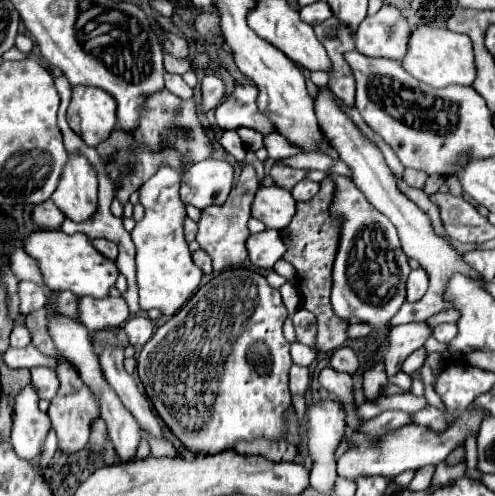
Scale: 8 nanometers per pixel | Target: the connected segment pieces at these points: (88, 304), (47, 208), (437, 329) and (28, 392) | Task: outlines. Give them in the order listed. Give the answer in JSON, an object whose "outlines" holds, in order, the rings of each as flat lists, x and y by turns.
{"outlines":[[[82,296,80,298,80,322,90,330,104,330,104,328,118,328,128,320,128,304,124,304,122,298,92,298]],[[46,200,44,204,38,204,32,212,32,220,38,228,48,228,48,230,56,230,60,228,60,224,64,222,64,212,52,202]],[[438,324,432,328,432,336,438,340,438,342,450,342,454,336,456,336,456,324]],[[26,384,12,404,12,434,10,442,14,452,32,460,42,452,46,434,50,430,50,418,38,408,38,392,32,384]]]}

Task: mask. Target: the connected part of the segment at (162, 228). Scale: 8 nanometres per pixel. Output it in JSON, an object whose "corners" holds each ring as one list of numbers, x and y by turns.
{"corners":[[162,166,148,182,140,186,140,204,146,208,146,214,136,228,132,230,132,240,136,244,136,266,138,266,138,288,140,288,140,308,146,312,150,308,158,308,164,316,174,316,182,304,198,290,202,282,202,268,198,268,188,250,188,242,184,238,184,220,186,220,186,206,180,200,180,172,168,166]]}

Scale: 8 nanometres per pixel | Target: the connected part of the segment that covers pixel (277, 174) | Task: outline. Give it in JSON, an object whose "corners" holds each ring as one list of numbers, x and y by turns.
{"corners":[[276,164,270,172,270,176,274,178,276,186,282,186,282,188,294,188,296,182,304,180,308,176,308,170,298,170,298,168,290,168,286,164]]}

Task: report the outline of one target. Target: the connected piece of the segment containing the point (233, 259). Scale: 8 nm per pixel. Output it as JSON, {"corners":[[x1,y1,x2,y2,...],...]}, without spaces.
{"corners":[[244,164,244,170,238,178,236,188,232,190,232,196,228,196,228,200,222,206,216,208,206,208,202,212,202,218,198,222,198,234,196,234,196,242,200,244,202,250,206,250,212,258,212,266,214,272,222,272,226,268,236,268,240,266,246,258,248,258,248,250,246,250,246,240,250,236,248,232,248,218,250,218,250,204,254,200,254,194,258,190,258,178,256,178,256,170,252,164]]}

